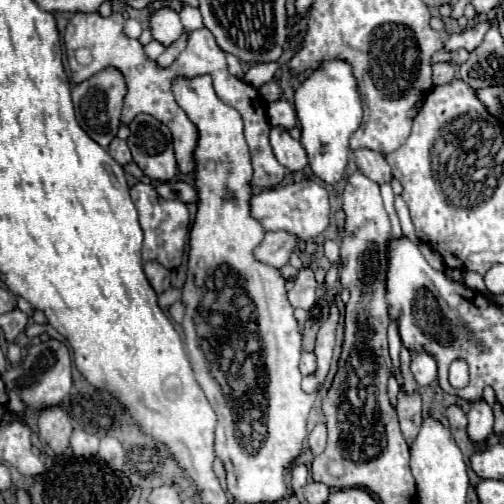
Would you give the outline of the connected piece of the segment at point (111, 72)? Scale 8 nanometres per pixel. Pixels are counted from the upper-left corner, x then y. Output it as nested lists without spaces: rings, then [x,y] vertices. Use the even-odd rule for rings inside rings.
[[[108,66],[100,72],[96,72],[92,78],[88,78],[88,80],[84,80],[72,88],[72,102],[74,102],[74,110],[76,110],[76,120],[82,126],[82,130],[92,140],[96,140],[102,148],[106,148],[118,132],[124,94],[126,94],[124,76],[114,66]]]

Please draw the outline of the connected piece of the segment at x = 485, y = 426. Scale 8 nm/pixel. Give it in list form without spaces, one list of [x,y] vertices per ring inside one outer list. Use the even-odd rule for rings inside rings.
[[[476,400],[470,404],[468,412],[468,434],[474,444],[482,444],[494,428],[494,414],[486,400]]]

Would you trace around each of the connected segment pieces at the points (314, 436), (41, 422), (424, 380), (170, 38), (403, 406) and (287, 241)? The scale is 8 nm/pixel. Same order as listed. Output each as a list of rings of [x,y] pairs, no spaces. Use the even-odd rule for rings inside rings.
[[[316,424],[314,430],[308,436],[308,442],[310,442],[310,448],[312,448],[314,456],[322,454],[324,448],[326,448],[326,424]]]
[[[60,406],[40,410],[40,414],[38,414],[38,436],[56,454],[62,454],[64,450],[68,450],[70,434],[72,434],[70,418]]]
[[[428,352],[414,354],[410,366],[412,366],[412,374],[420,386],[428,386],[430,382],[436,380],[438,366],[436,366],[436,358],[432,354],[428,354]]]
[[[166,8],[166,10],[158,10],[154,12],[152,20],[150,20],[150,26],[152,26],[152,36],[162,42],[164,46],[170,46],[172,42],[176,42],[182,34],[182,22],[180,22],[180,16]]]
[[[398,394],[398,422],[404,434],[404,440],[408,446],[412,446],[412,442],[416,440],[416,434],[420,432],[420,424],[422,424],[422,400],[420,394]]]
[[[266,232],[260,246],[256,246],[254,256],[256,256],[256,260],[260,260],[268,266],[282,268],[284,264],[288,264],[290,252],[294,252],[296,248],[298,248],[296,236],[292,236],[288,232]]]

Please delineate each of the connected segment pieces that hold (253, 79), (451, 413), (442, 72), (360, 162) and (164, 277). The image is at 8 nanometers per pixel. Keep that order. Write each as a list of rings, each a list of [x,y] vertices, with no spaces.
[[[258,62],[256,66],[250,66],[244,74],[244,82],[252,84],[254,88],[260,88],[264,82],[268,82],[276,72],[280,70],[278,62]]]
[[[448,406],[446,418],[450,422],[450,428],[466,428],[466,414],[462,412],[460,406]]]
[[[442,62],[442,64],[434,64],[434,66],[432,66],[432,82],[434,82],[436,86],[448,84],[452,78],[454,78],[454,66],[452,66],[452,64]]]
[[[354,150],[354,160],[358,170],[376,184],[384,184],[392,180],[392,172],[384,154],[374,150]]]
[[[146,262],[144,264],[144,272],[152,284],[152,288],[156,290],[156,294],[162,294],[164,290],[170,288],[170,270],[160,266],[158,262]]]

